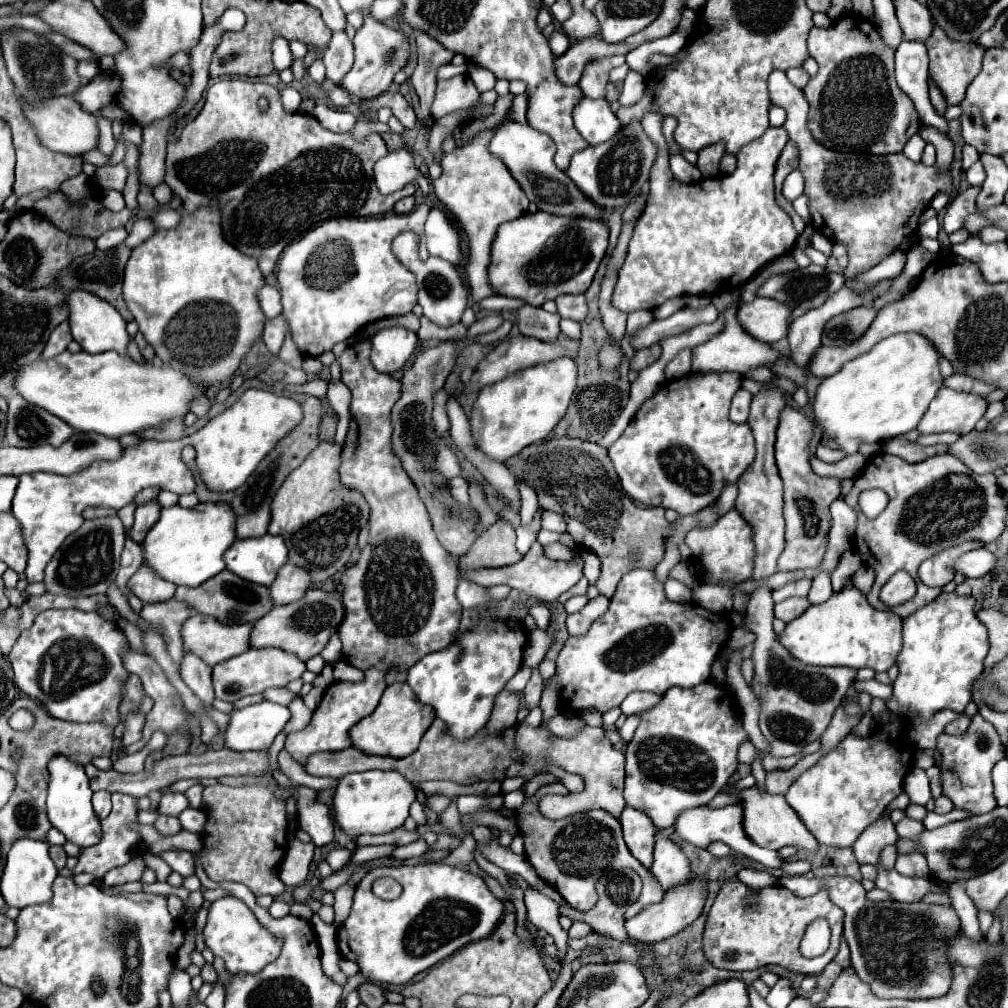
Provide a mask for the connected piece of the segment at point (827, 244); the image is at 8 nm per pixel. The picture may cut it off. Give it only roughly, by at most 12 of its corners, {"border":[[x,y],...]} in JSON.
{"border":[[818,232],[811,244],[826,257],[831,256],[834,243]]}

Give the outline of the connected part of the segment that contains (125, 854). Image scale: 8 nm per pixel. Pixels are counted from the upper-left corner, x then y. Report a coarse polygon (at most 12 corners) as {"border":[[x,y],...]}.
{"border":[[112,793],[98,845],[80,849],[78,873],[102,879],[142,841],[132,795]]}

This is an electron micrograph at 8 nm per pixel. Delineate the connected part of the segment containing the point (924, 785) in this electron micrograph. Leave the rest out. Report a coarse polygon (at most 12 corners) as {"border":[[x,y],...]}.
{"border":[[914,767],[904,779],[904,791],[916,805],[926,805],[930,783],[926,771]]}

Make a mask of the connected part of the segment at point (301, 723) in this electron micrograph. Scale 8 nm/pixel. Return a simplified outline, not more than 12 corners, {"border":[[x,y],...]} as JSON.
{"border":[[302,697],[288,705],[292,719],[284,727],[286,735],[304,729],[312,711]]}

